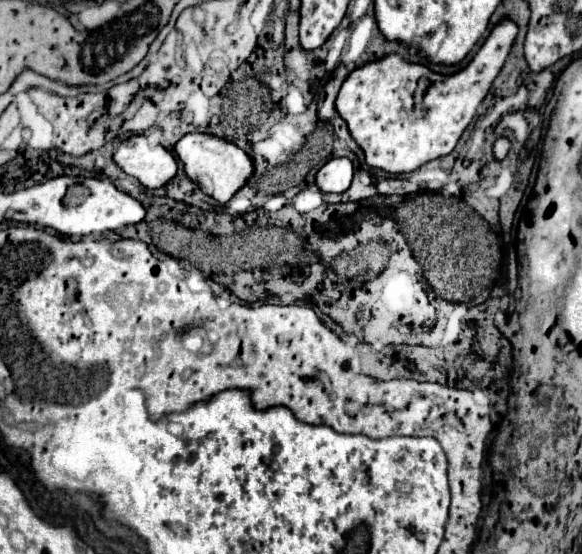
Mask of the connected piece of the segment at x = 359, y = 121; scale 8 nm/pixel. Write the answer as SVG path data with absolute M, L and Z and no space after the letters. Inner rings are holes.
M512 19L498 21L472 61L462 71L452 75L432 73L426 65L410 63L396 53L390 53L378 61L368 61L354 69L340 87L336 109L346 121L352 139L364 151L366 163L392 175L400 175L412 173L424 163L448 155L488 95L492 81L498 77L516 41L516 35L518 25ZM428 75L432 85L424 95L426 117L422 119L416 113L416 87L418 81Z

